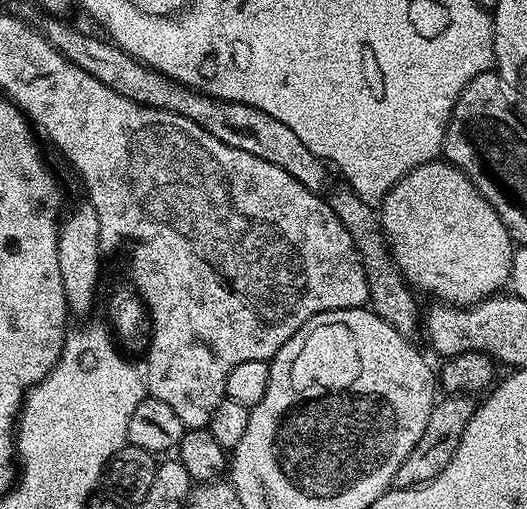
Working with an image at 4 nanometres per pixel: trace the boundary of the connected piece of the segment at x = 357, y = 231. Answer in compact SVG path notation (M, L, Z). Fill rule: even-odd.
M338 182L334 189L329 189L328 203L331 210L340 218L344 230L352 238L352 242L358 251L358 257L362 260L364 274L368 282L368 294L370 295L368 307L375 312L381 320L388 322L388 326L396 329L401 336L413 337L413 332L420 328L420 308L418 312L419 297L408 287L406 279L398 271L390 254L385 236L382 234L379 213L371 201L358 196L349 184Z

